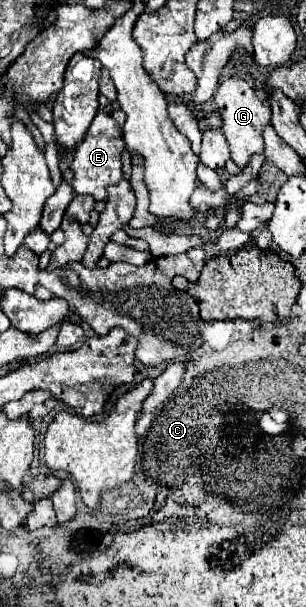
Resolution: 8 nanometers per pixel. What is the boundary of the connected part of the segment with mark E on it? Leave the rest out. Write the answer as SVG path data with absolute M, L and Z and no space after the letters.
M99 111L83 139L83 143L75 149L75 159L71 163L71 169L75 173L73 179L73 189L77 195L89 193L93 195L97 201L105 201L107 191L105 187L109 185L117 185L117 181L121 181L123 171L121 171L121 153L125 149L125 143L121 139L121 129L117 125L117 121L109 115Z

